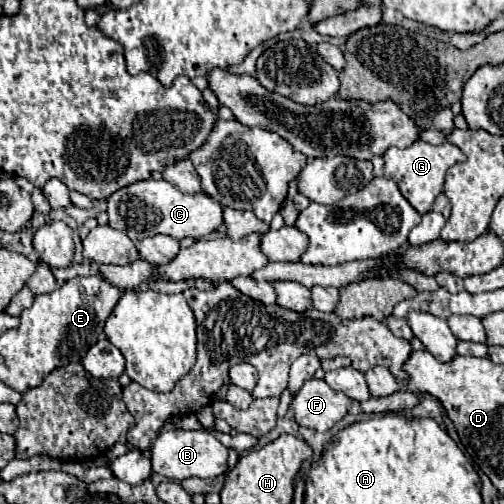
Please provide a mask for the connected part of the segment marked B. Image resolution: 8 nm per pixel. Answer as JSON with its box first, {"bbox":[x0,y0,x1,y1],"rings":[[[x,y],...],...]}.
{"bbox":[152,430,228,480],"rings":[[[168,430],[160,432],[152,446],[152,470],[168,480],[184,480],[190,476],[216,478],[228,470],[228,448],[210,432]]]}

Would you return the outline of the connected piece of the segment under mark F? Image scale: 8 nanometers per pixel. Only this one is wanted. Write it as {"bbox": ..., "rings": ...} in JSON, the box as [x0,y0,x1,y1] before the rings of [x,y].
{"bbox":[290,378,350,432],"rings":[[[312,378],[294,394],[290,410],[300,426],[326,432],[346,416],[350,402],[346,394],[332,390],[324,380]]]}

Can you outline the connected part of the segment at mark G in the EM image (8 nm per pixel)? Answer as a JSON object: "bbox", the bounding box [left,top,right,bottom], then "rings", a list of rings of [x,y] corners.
{"bbox":[384,140,466,214],"rings":[[[418,140],[408,148],[388,148],[386,150],[384,176],[398,184],[402,196],[410,202],[410,206],[414,206],[414,210],[418,210],[418,214],[426,214],[432,210],[436,196],[442,192],[446,170],[458,162],[464,162],[464,160],[466,160],[464,152],[454,144],[432,146],[428,142]]]}

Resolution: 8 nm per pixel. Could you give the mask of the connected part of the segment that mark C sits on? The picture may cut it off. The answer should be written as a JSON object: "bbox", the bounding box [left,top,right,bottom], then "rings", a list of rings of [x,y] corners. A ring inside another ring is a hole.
{"bbox":[108,178,222,242],"rings":[[[152,178],[120,188],[108,198],[110,226],[126,232],[134,242],[156,234],[166,234],[176,240],[204,238],[222,224],[222,212],[222,204],[210,198],[208,194],[184,194],[170,182]]]}

